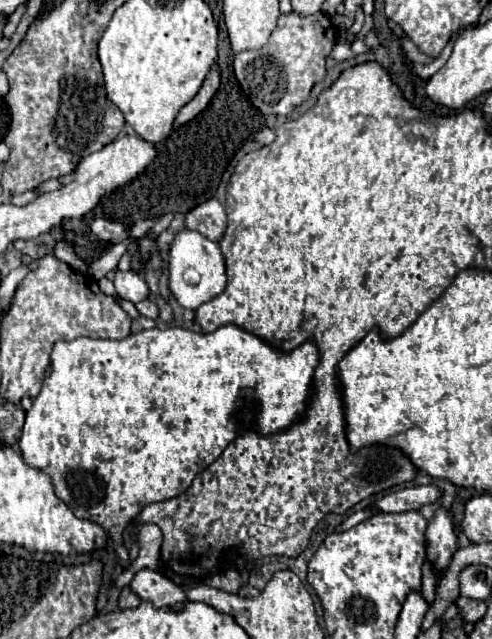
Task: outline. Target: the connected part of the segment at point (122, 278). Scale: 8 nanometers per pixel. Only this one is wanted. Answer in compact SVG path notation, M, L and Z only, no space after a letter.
M116 271L114 285L116 285L118 297L132 301L132 303L140 303L140 301L148 299L148 295L150 295L150 289L148 289L148 283L144 281L144 277L134 271L126 271L126 273Z

